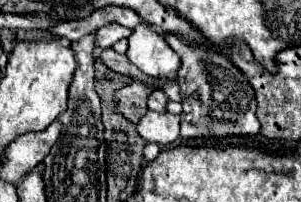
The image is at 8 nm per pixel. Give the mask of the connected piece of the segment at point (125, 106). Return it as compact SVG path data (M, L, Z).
M133 80L129 86L117 92L117 110L127 120L139 122L139 118L147 112L147 96L153 88L159 88L159 86L147 86L139 80Z

